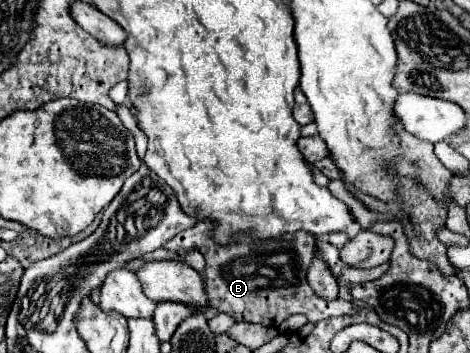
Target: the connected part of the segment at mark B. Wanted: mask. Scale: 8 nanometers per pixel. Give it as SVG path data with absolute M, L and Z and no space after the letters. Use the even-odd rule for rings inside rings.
M199 220L193 228L183 230L165 248L183 254L187 250L199 250L205 256L205 292L209 306L235 316L237 322L255 322L269 328L277 328L291 314L305 314L309 322L319 322L331 316L343 316L353 312L355 304L341 300L319 300L307 284L307 270L315 256L315 236L301 230L279 238L257 240L251 232L243 232L245 240L231 240L229 244L217 244L213 240L213 220Z

